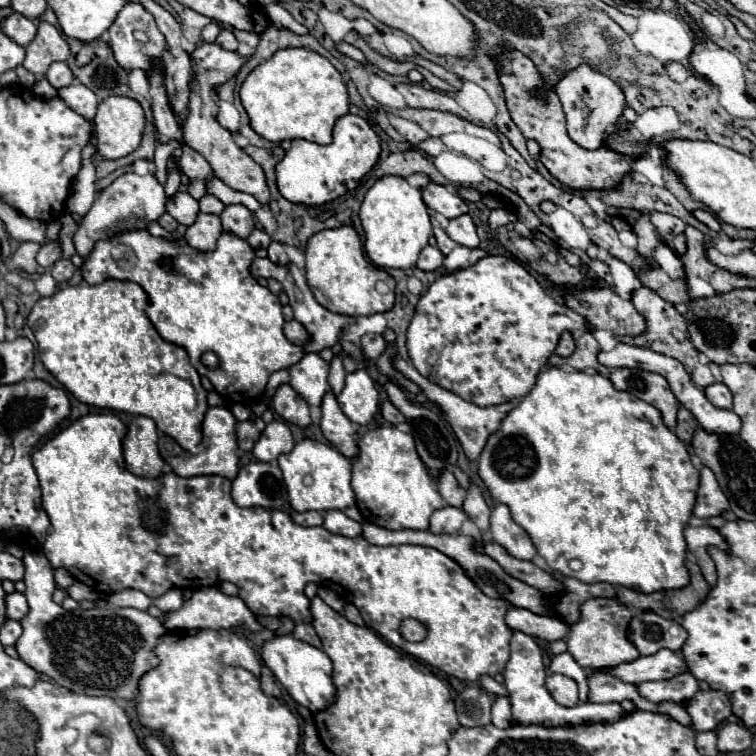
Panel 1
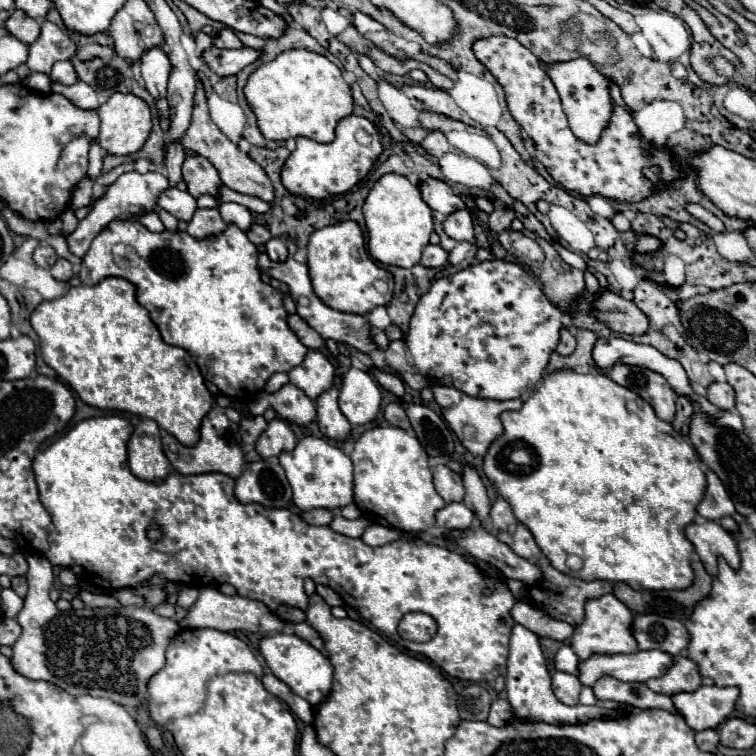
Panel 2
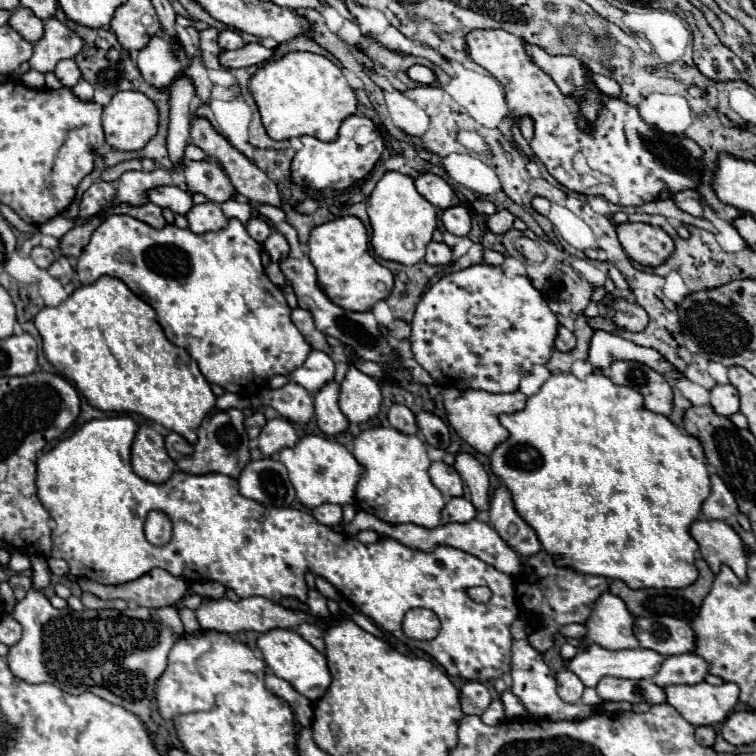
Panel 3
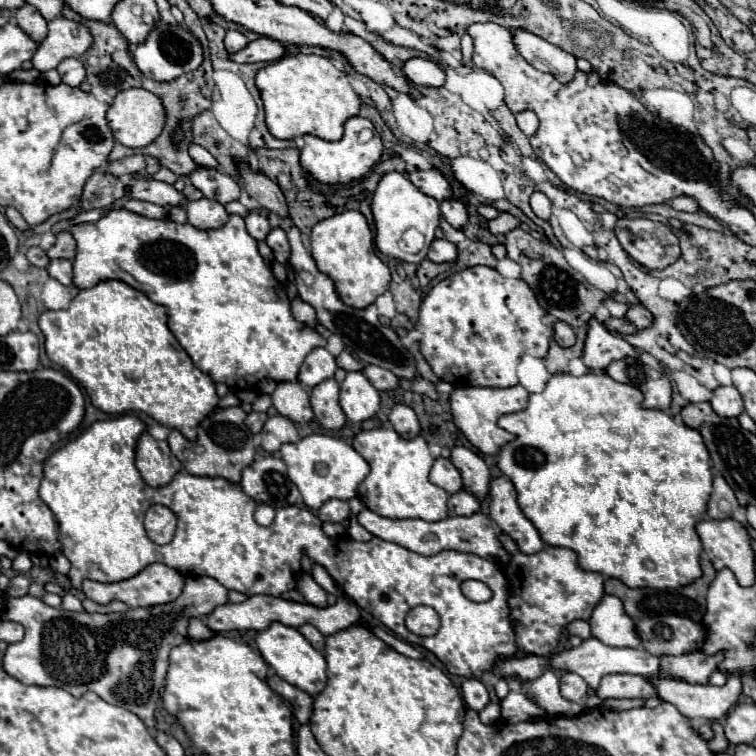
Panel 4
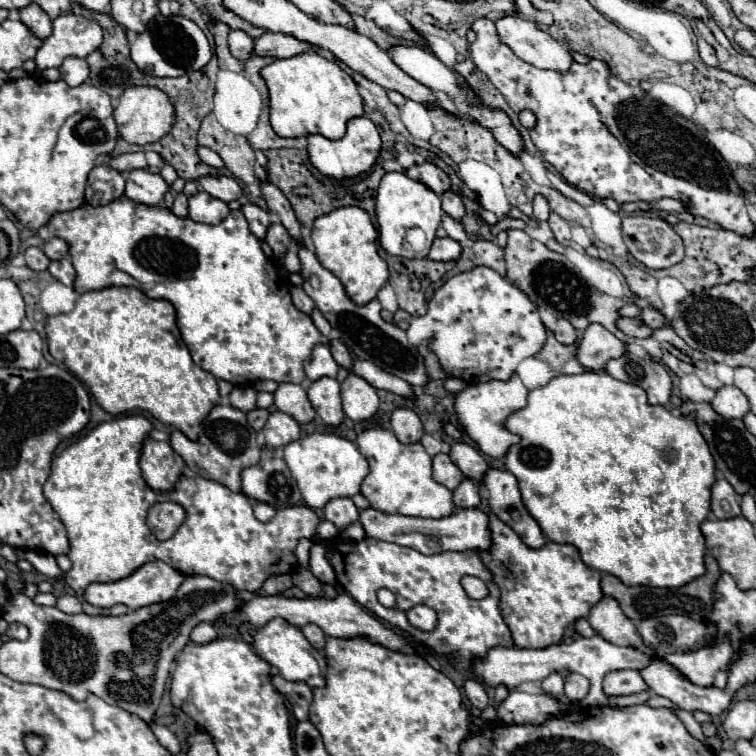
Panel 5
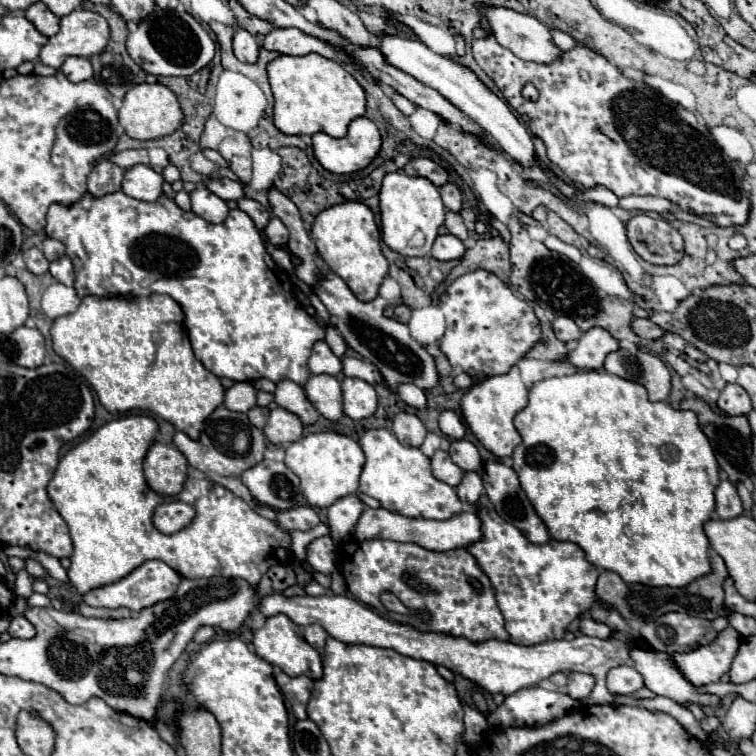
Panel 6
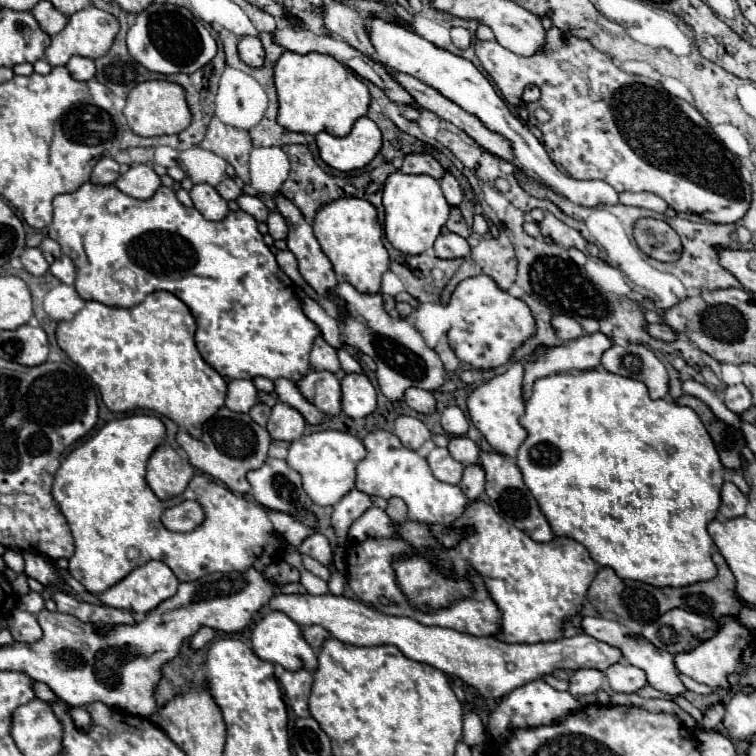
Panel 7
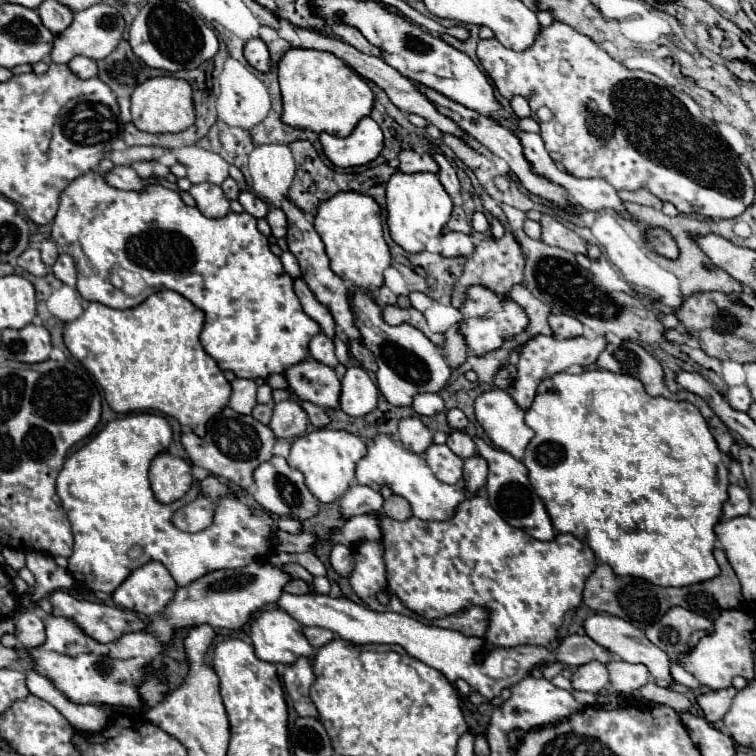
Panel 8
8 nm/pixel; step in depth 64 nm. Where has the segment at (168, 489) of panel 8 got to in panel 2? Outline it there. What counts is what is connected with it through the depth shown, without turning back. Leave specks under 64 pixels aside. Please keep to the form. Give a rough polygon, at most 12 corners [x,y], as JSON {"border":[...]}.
{"border":[[142,420],[128,442],[134,476],[160,482],[170,472],[160,428]]}

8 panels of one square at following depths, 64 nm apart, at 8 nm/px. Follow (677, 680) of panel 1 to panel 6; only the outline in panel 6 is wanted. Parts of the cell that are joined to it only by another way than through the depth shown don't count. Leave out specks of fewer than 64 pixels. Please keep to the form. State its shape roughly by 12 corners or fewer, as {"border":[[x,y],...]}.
{"border":[[726,626],[672,660],[694,686],[718,682],[744,636]]}

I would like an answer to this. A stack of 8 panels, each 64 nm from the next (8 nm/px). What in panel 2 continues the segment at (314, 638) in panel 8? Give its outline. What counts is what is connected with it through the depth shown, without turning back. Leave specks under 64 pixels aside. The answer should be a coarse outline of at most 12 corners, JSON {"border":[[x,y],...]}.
{"border":[[308,624],[294,626],[294,634],[312,644],[316,650],[324,650],[324,642],[318,632]]}

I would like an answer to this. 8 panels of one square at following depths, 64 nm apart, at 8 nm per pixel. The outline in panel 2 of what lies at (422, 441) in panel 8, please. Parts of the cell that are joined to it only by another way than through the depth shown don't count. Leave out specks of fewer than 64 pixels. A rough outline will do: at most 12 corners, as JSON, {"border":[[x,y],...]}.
{"border":[[388,404],[384,416],[392,426],[408,430],[406,410],[402,404]]}

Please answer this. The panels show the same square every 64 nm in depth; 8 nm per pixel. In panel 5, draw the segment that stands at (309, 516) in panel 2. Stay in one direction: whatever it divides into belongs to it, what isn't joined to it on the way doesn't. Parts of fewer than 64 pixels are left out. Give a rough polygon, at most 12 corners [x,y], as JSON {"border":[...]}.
{"border":[[334,498],[324,506],[324,518],[340,532],[358,522],[352,498]]}

